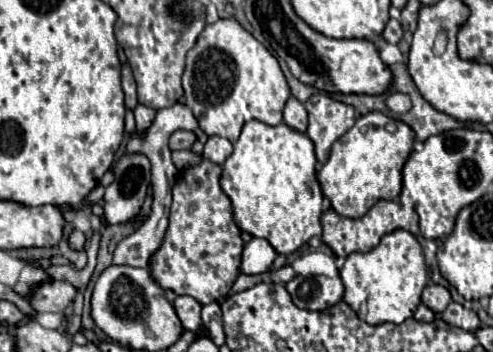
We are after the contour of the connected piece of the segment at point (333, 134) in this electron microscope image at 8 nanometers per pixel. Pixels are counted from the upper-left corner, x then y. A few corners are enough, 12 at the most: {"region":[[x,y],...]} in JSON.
{"region":[[313,95],[307,137],[319,163],[355,123],[351,105]]}

